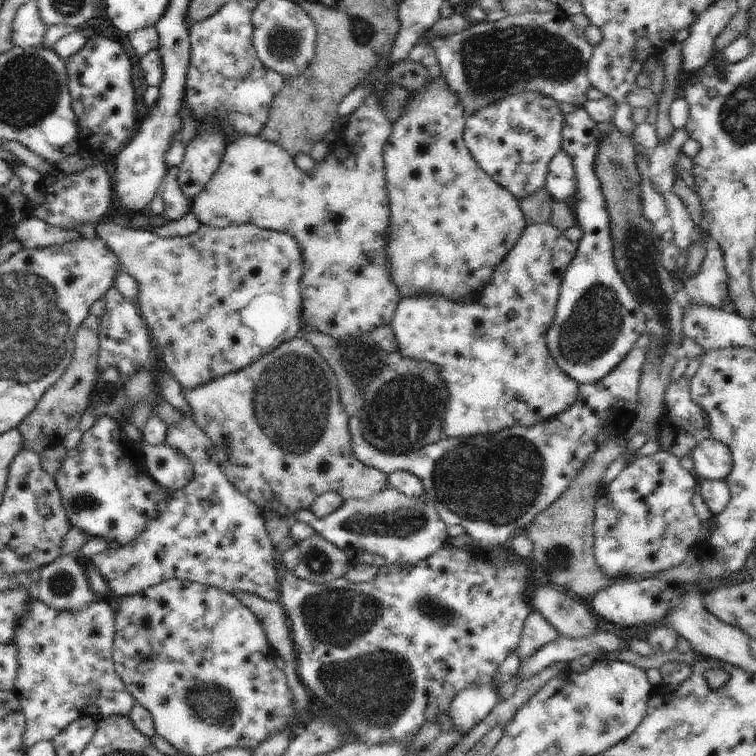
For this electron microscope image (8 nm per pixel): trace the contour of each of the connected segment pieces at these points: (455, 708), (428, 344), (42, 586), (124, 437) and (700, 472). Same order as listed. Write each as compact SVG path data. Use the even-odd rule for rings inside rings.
M478 685L462 689L449 706L449 716L461 735L467 735L498 703L495 685Z
M549 222L535 225L527 225L523 230L522 236L518 242L511 248L504 260L494 271L490 282L480 291L465 299L462 303L452 302L446 297L430 297L424 294L414 295L413 297L403 298L396 307L391 320L390 326L394 331L398 348L402 357L410 357L417 361L428 361L437 364L443 372L449 388L449 398L447 400L447 411L444 416L444 430L440 438L452 438L452 436L474 436L476 434L498 434L501 430L509 429L510 427L531 427L538 423L543 423L548 419L554 418L557 414L564 412L572 406L576 400L576 395L580 385L568 376L557 364L554 358L550 356L550 351L547 347L547 330L552 324L555 317L555 308L559 297L561 280L570 264L570 261L576 254L577 243L570 242L567 236L561 230L553 227Z
M61 554L38 572L40 578L35 589L36 598L57 611L86 609L100 597L90 589L84 565L74 554Z
M99 418L85 433L79 443L67 451L66 458L54 480L61 494L61 505L72 527L79 528L91 537L99 537L107 542L107 550L122 548L135 541L144 529L150 526L165 510L169 494L167 490L149 476L140 444L128 438L127 432L113 418Z
M710 436L691 450L693 473L698 478L725 480L733 467L733 456L726 444Z

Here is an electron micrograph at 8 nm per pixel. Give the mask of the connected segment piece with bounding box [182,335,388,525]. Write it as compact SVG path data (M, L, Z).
M296 336L283 342L276 350L265 354L250 366L235 373L214 379L191 391L182 389L184 398L188 401L192 410L193 421L200 427L200 430L208 436L212 443L215 461L220 470L226 475L234 488L249 498L262 512L277 514L280 518L288 519L289 524L296 522L295 514L298 511L310 510L318 497L325 492L334 491L340 494L345 501L350 499L369 499L373 494L378 494L388 486L387 474L374 467L360 462L353 454L351 432L349 429L349 416L339 399L339 381L335 372L327 365L326 360L303 336Z

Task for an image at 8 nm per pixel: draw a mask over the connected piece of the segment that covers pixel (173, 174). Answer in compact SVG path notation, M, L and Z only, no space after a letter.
M168 167L165 174L162 198L163 216L166 222L175 221L191 212L191 199L180 188L177 181L178 167Z

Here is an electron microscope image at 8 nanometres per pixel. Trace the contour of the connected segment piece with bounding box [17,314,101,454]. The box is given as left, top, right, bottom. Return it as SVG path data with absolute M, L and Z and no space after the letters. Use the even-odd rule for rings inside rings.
M92 314L84 319L84 322L80 324L76 331L74 337L75 349L64 374L40 398L36 408L17 426L24 439L24 448L40 454L45 448L62 445L63 438L77 429L81 416L89 406L89 398L94 393L95 380L99 373L97 362L100 323L101 318Z

